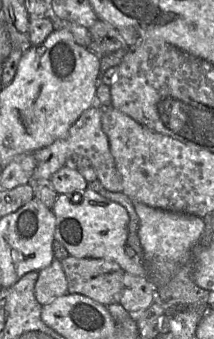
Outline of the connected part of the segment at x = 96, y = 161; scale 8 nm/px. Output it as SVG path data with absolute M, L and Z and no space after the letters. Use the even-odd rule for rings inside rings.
M94 104L78 117L70 127L68 135L65 138L58 139L51 145L34 152L36 159L36 168L32 176L34 183L49 182L55 172L66 166L69 158L74 154L80 154L90 159L91 166L95 169L98 180L106 189L113 192L123 191L122 177L117 170L114 157L111 153L108 136L102 128L102 112L103 107Z

